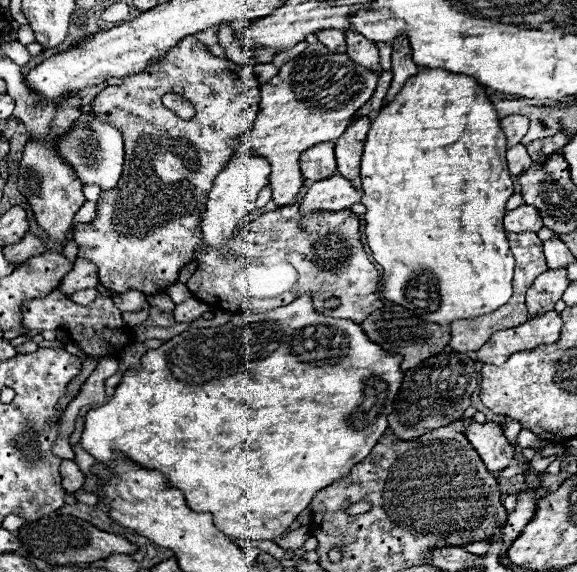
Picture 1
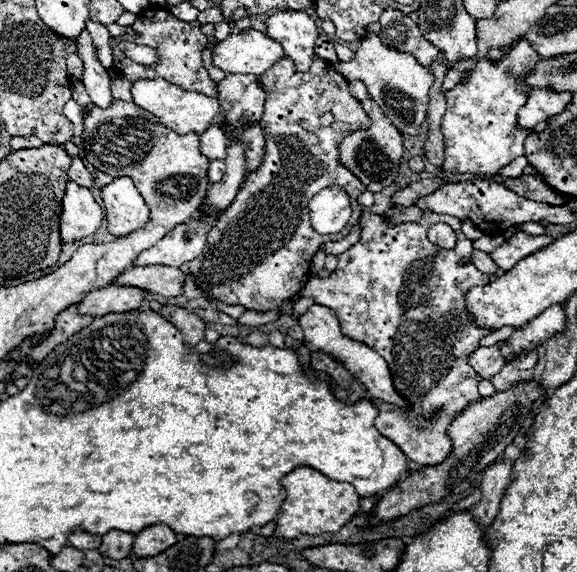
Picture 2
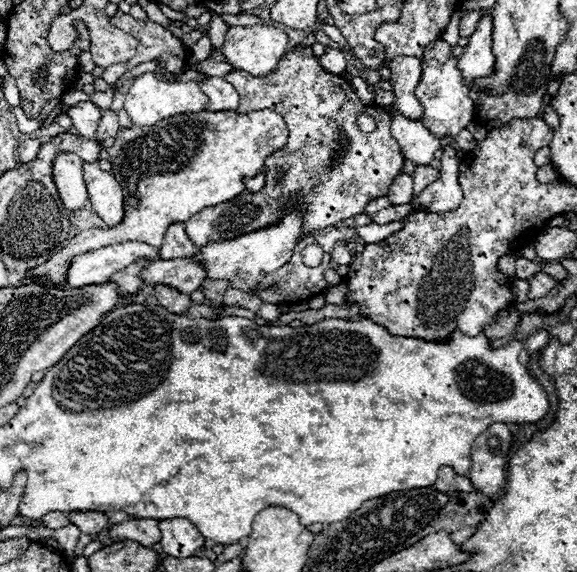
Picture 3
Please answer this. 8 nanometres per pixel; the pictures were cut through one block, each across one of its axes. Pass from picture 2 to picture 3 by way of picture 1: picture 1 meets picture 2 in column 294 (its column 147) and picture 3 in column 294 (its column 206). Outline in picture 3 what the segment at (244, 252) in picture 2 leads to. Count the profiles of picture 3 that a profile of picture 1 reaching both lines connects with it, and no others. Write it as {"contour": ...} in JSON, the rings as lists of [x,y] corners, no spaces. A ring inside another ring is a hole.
{"contour":[[[310,48],[284,54],[280,66],[264,78],[252,78],[240,70],[230,72],[226,78],[240,94],[238,112],[272,108],[286,120],[288,144],[266,158],[266,186],[260,192],[244,192],[232,202],[202,210],[184,222],[186,234],[196,246],[202,248],[216,240],[232,240],[278,222],[290,196],[292,200],[300,200],[308,210],[302,224],[304,238],[312,230],[322,230],[362,214],[372,198],[388,194],[396,174],[402,172],[404,158],[398,142],[390,134],[390,114],[382,106],[362,104],[342,76],[328,74],[320,68]],[[360,112],[376,120],[374,132],[362,132],[356,126],[356,116]],[[340,130],[348,134],[346,148],[340,144]],[[334,152],[339,152],[342,159],[333,161]]]}

